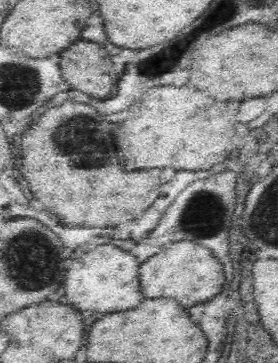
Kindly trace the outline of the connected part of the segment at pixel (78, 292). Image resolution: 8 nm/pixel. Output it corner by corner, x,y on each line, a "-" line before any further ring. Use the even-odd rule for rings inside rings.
99,245
83,255
79,255
67,271
65,287
67,299
75,309
81,311
101,311
115,313
137,307
145,297
141,293
139,281
139,261
132,253
125,253
115,245

